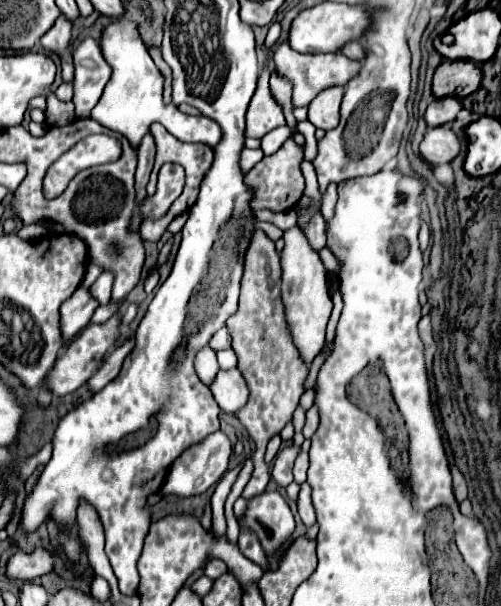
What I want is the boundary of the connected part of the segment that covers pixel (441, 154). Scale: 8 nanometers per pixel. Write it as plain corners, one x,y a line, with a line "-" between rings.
450,125
442,127
430,127
424,133
424,139
420,143
420,157
430,165
442,165
450,163
460,153
460,139
450,129

